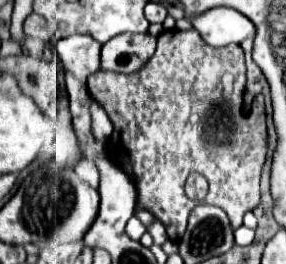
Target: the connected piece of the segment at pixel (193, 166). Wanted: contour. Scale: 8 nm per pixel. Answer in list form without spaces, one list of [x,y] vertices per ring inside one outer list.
[[[195,29],[189,31],[165,31],[157,39],[157,51],[147,65],[131,75],[97,71],[87,79],[87,89],[95,101],[105,109],[113,123],[113,133],[107,139],[105,153],[111,163],[119,165],[135,183],[137,209],[149,211],[157,217],[171,241],[179,241],[187,227],[187,217],[199,201],[185,195],[183,187],[189,173],[201,173],[209,181],[209,193],[203,203],[223,209],[237,229],[247,211],[259,205],[259,179],[261,167],[267,155],[267,127],[263,95],[257,95],[251,111],[243,111],[245,93],[245,57],[239,45],[227,45],[213,49],[205,45]]]

